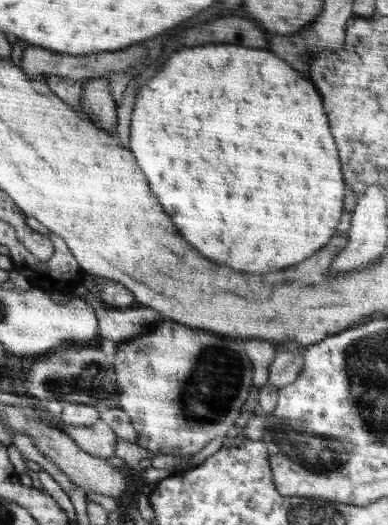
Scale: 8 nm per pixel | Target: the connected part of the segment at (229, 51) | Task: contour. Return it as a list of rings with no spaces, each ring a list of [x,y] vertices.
[[[206,45],[206,47],[184,49],[172,55],[168,63],[164,65],[164,69],[158,71],[156,77],[152,77],[150,83],[142,87],[142,91],[137,94],[131,118],[130,151],[134,153],[142,173],[146,175],[164,211],[172,217],[176,227],[180,227],[180,233],[184,235],[184,239],[192,247],[196,247],[204,257],[216,259],[218,263],[228,265],[236,271],[266,273],[266,271],[278,271],[282,267],[308,259],[332,239],[334,229],[340,223],[346,187],[342,181],[338,149],[330,133],[328,117],[322,109],[321,95],[314,87],[315,85],[302,79],[286,61],[278,59],[276,55],[268,51],[246,49],[242,45]]]

